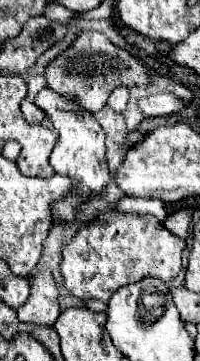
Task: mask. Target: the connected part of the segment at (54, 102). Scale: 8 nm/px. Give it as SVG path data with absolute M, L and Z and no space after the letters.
M48 87L36 95L34 103L52 119L52 125L58 133L58 143L50 155L50 165L52 165L54 173L66 175L66 177L78 181L70 187L70 193L66 193L58 201L50 203L52 223L56 223L56 221L72 223L76 219L78 207L84 201L88 201L92 193L102 193L106 189L106 185L110 183L110 171L108 171L106 155L104 155L106 153L104 131L90 113L82 113L82 109L78 109L74 103L66 101L64 97L60 97L58 93L54 93Z

